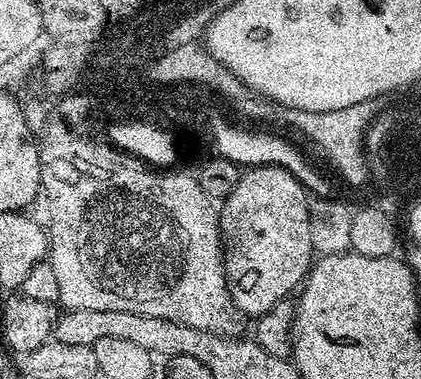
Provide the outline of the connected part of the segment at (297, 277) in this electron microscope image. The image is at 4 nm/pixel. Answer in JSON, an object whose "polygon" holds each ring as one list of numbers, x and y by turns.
{"polygon":[[258,166,244,170,229,197,222,200,218,212,219,236,223,238,223,268,231,304,235,306,236,312,243,314,244,311,250,317,264,315,269,309,273,309,273,305,300,290,303,280,307,278,307,272,313,266,311,255,316,254,316,249,313,236,309,233,309,192,293,173,275,166]]}

